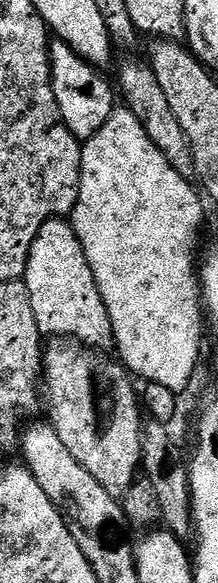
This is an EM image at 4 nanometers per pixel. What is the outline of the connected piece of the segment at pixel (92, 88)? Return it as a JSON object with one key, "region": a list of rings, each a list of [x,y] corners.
{"region":[[[53,43],[50,55],[52,57],[52,89],[62,118],[77,140],[81,142],[89,140],[94,134],[98,134],[98,130],[102,130],[102,126],[106,126],[106,122],[112,117],[114,111],[114,105],[112,105],[113,85],[111,88],[96,73],[99,71],[87,60],[82,59],[69,44]]]}

